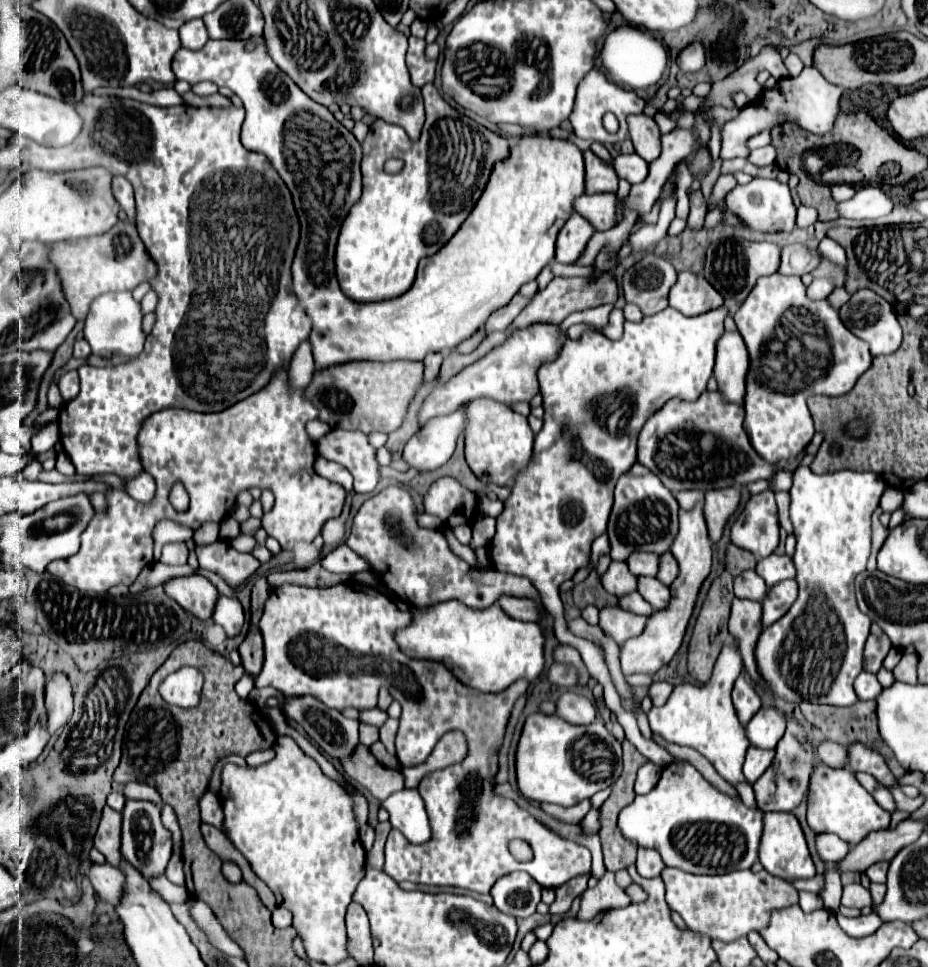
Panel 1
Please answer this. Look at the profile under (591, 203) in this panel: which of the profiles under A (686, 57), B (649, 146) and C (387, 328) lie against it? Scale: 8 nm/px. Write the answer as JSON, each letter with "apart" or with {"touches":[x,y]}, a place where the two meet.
{"A":"apart","B":"apart","C":{"touches":[575,202]}}

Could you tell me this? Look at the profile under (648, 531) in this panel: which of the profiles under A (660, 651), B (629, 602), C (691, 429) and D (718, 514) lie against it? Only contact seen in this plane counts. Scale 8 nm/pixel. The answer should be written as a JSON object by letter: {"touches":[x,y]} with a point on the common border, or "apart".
{"A":{"touches":[678,529]},"B":"apart","C":{"touches":[656,476]},"D":"apart"}

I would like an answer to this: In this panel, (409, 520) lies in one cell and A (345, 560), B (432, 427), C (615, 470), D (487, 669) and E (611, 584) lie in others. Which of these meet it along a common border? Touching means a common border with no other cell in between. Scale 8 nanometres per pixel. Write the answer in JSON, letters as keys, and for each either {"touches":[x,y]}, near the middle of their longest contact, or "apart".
{"A":{"touches":[358,554]},"B":"apart","C":{"touches":[521,577]},"D":{"touches":[454,600]},"E":"apart"}

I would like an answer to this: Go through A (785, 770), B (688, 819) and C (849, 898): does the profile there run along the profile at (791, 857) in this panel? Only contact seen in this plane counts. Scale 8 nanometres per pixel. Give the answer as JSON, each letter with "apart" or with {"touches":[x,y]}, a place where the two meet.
{"A":{"touches":[779,811]},"B":{"touches":[761,836]},"C":"apart"}

